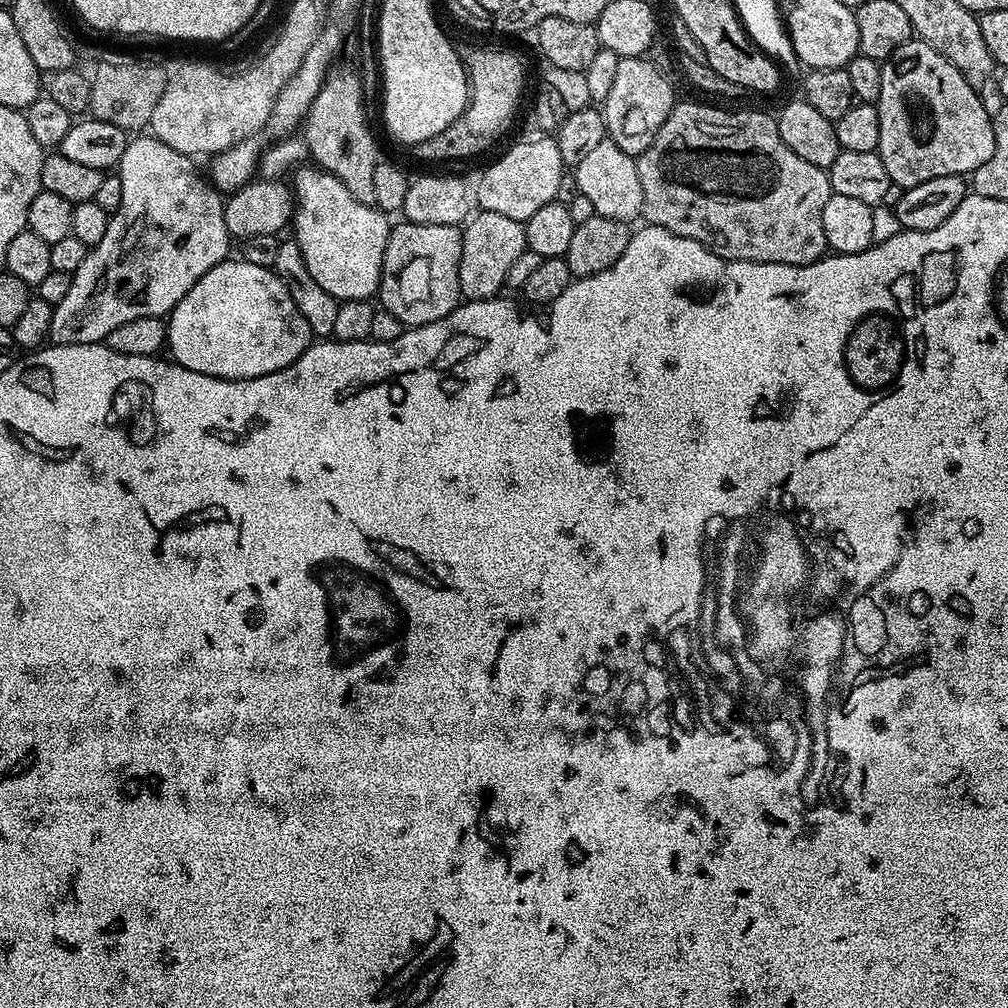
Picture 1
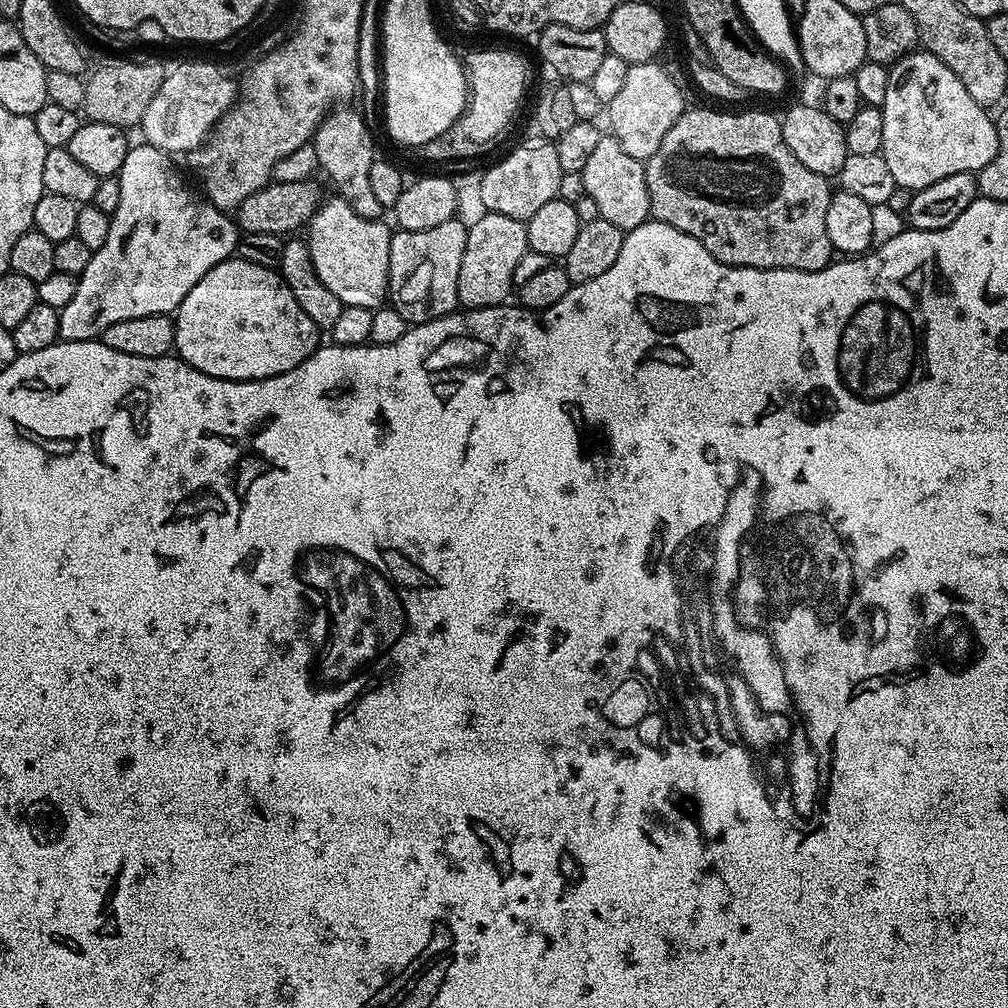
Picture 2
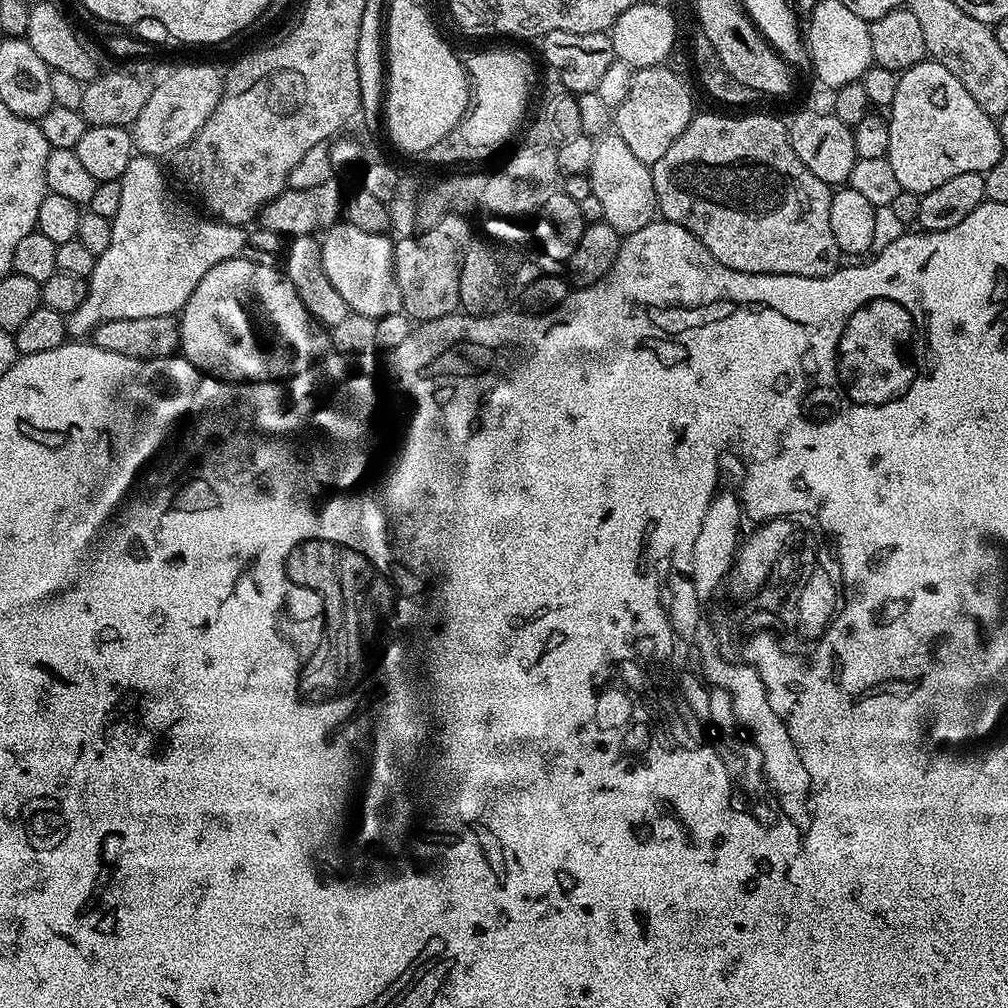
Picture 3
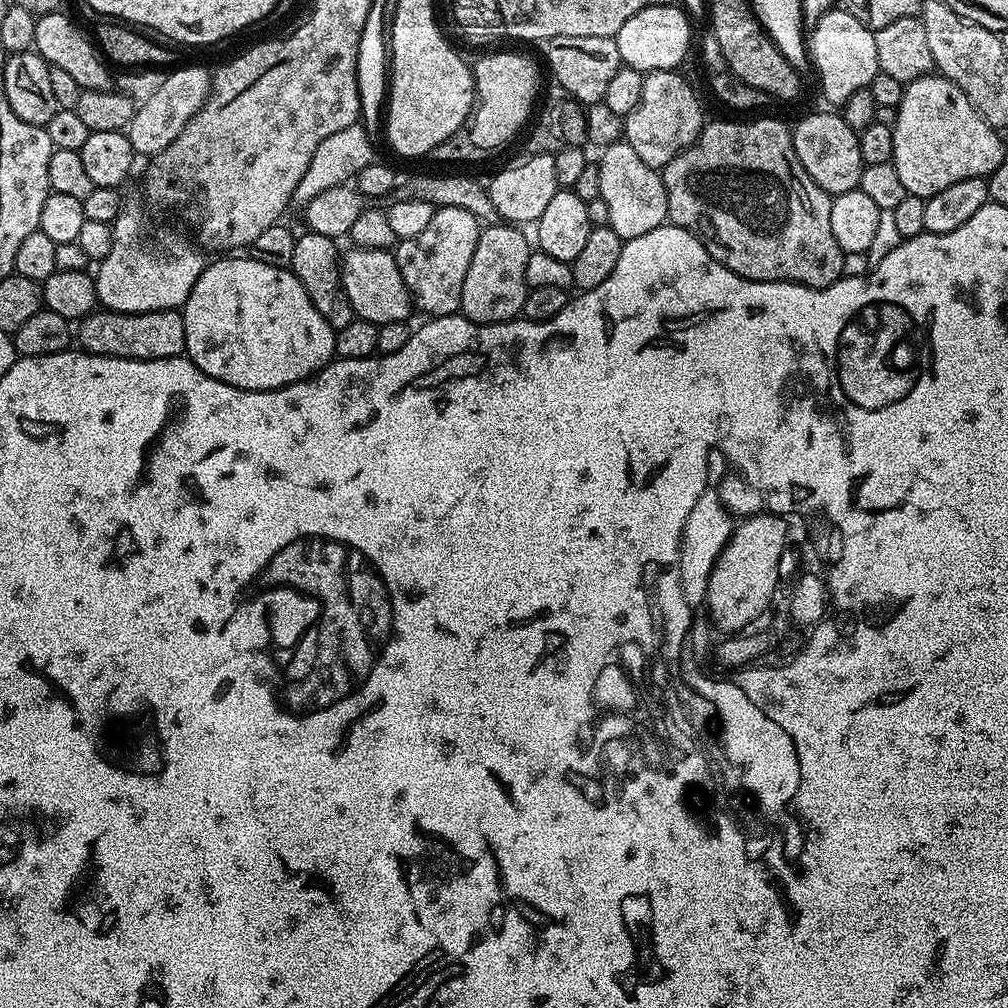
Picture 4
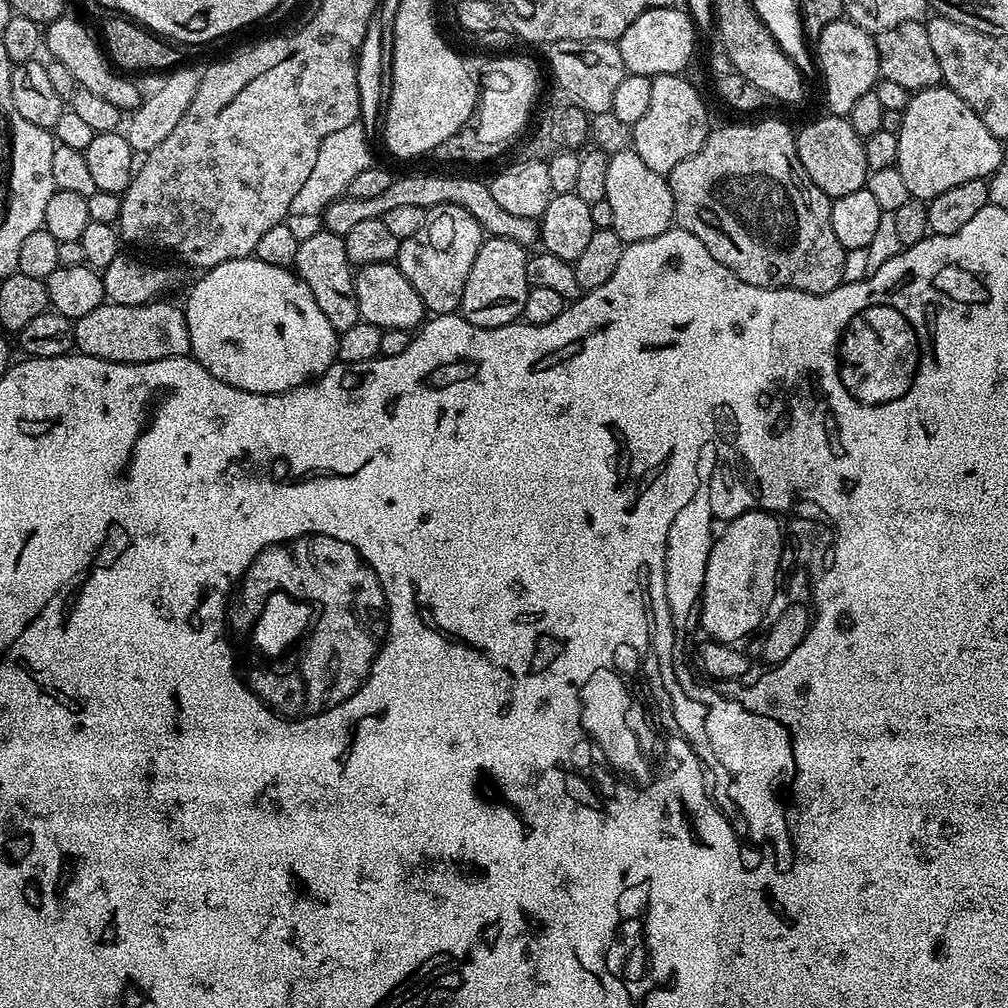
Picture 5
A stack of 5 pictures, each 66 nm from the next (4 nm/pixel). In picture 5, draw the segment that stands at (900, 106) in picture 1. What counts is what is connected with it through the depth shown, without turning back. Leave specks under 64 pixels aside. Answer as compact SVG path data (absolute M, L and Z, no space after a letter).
M947 86L923 88L921 92L911 93L899 120L898 158L894 167L902 174L909 197L917 200L927 202L954 186L962 186L962 182L991 177L1000 159L1006 155L1005 149L1000 149L1003 148L1001 141L996 140L986 126L982 126L982 118L978 118L978 114L974 114L974 110L970 110L970 106L966 106L966 102L962 102L962 98L958 98L958 94Z

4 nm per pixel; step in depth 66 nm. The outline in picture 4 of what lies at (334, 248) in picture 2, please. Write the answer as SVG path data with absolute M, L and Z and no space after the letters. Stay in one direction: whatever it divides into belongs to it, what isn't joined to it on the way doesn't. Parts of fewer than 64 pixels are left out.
M352 246L349 249L340 261L340 281L353 313L377 326L408 320L414 305L406 282L402 282L395 255L387 248Z

